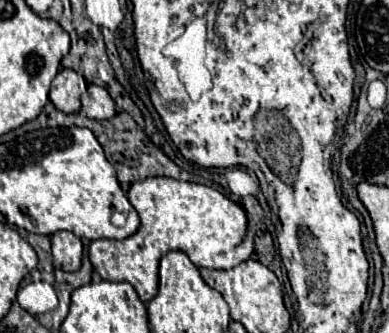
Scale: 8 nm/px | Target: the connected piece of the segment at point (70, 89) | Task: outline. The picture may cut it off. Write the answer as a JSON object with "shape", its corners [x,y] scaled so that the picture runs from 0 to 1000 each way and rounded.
{"shape":[[[141,225],[126,273],[126,297],[162,339],[198,339],[208,327],[203,225]]]}

